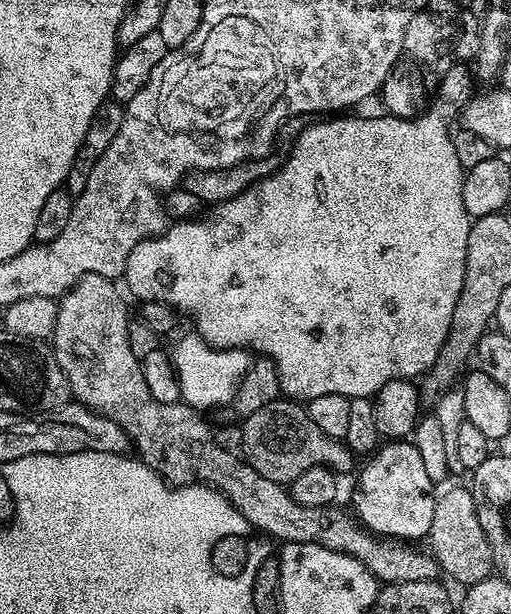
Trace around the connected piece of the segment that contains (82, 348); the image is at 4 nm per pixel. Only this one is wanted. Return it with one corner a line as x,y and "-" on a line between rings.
84,275
76,285
69,291
66,291
64,295
60,296
57,305
57,320
55,321
55,329
51,336
51,348
52,354
55,356
59,369
67,377
69,382
69,394
76,402
81,403
84,407
90,407
97,415
107,417
111,421
116,423
124,429
126,435
129,436
132,446
137,447
136,454
139,456
142,463
147,464
154,473
160,475
166,483
174,487
188,487
190,485
204,485
210,489
216,489
220,494
224,495
230,503
233,504
233,508
236,509
247,522
249,522
250,528
256,529
257,527
261,531
266,531
269,535
274,535
277,541
284,541
286,543
310,543
311,545
323,545
323,549
335,549
335,553
347,553
347,557
355,557
355,561
359,561
363,566
369,568
371,574
377,578
382,584
386,583
402,583
403,581
434,581
438,578
439,568
437,566
437,560
433,558
432,554
428,550
422,549
420,546
408,545
403,541
394,541
388,537
380,537
373,535
372,532
366,530
361,526
360,522
348,510
342,509
337,505
330,505
328,507
304,507
299,505
289,495
288,490
282,484
276,483
275,481
267,481
267,477
263,477
259,473
255,473
255,469
251,469
251,465
242,461
236,454
232,455
225,447
220,447
219,444
213,440
213,431
205,424
206,416
202,412
198,411
195,407
190,407
187,403
180,401
176,403
160,403
155,401
151,397
151,389
147,389
147,381
143,381
143,369
141,368
141,360
135,356
131,351
131,341
129,340
129,326
131,324
131,317
125,312
125,303
121,300
121,295
117,292
118,284
112,279
103,277
102,275

